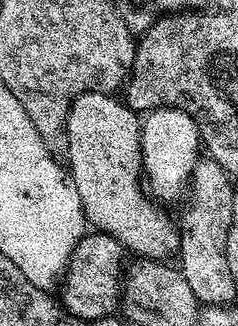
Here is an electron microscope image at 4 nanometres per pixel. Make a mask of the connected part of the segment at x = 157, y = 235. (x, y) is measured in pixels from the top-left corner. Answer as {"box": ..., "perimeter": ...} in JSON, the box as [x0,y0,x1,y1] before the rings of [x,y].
{"box":[65,92,169,258],"perimeter":[[[85,92],[84,95],[80,96],[79,99],[73,102],[72,107],[69,108],[69,121],[65,127],[65,133],[69,139],[69,146],[67,149],[67,155],[69,155],[69,164],[67,163],[68,171],[71,173],[73,178],[73,185],[77,187],[77,193],[81,199],[81,207],[85,209],[86,221],[96,231],[105,232],[111,238],[115,238],[120,242],[126,249],[129,248],[138,257],[141,258],[153,258],[156,257],[157,251],[161,248],[161,235],[169,228],[169,220],[152,204],[151,201],[145,197],[145,192],[141,189],[141,180],[143,184],[143,161],[141,159],[141,126],[142,121],[139,119],[138,113],[131,111],[128,104],[122,102],[116,95],[113,94],[94,94],[91,92]]]}

